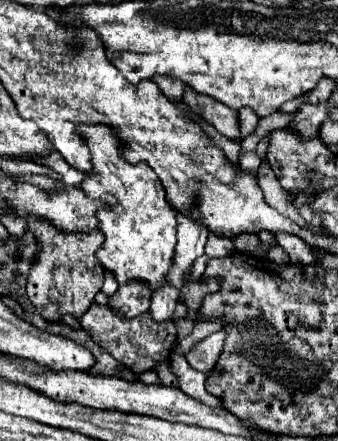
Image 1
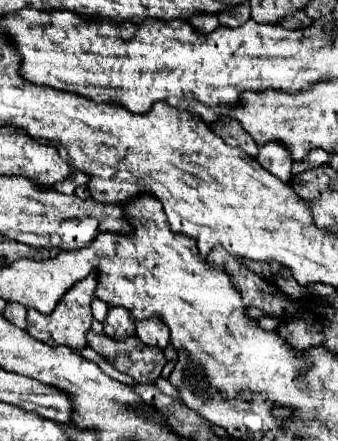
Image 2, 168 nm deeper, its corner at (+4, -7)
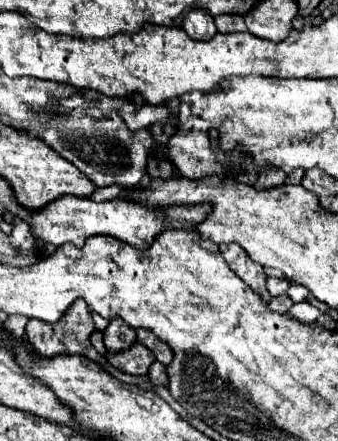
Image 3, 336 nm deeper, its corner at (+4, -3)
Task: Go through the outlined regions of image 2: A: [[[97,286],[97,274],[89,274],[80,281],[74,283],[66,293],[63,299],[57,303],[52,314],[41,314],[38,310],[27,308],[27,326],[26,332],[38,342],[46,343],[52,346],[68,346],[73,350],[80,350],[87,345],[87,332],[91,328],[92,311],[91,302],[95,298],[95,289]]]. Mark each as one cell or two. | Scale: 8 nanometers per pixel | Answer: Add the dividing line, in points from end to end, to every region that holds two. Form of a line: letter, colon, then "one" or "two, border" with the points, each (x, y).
A: one

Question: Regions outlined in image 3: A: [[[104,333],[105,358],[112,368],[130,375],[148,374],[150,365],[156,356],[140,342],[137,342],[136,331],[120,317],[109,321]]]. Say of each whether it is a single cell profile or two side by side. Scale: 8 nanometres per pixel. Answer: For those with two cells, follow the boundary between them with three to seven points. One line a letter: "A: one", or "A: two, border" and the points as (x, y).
A: two, border (136, 342), (123, 350), (107, 352)

